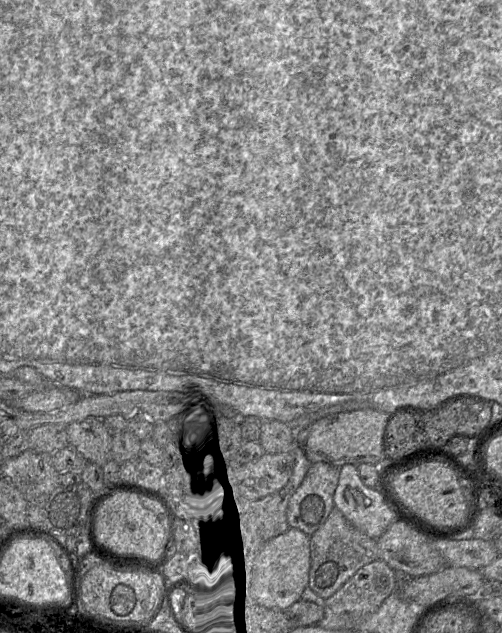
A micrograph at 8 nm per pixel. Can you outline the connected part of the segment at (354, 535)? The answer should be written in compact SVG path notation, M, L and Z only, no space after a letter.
M336 507L333 508L326 522L310 537L310 557L308 587L323 601L332 597L362 567L380 559L377 539L371 539L356 529Z

